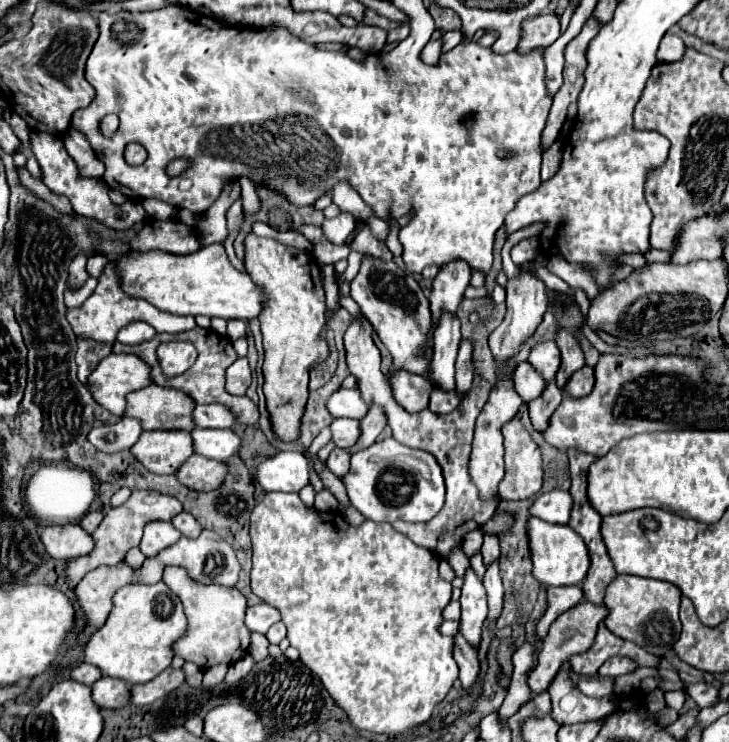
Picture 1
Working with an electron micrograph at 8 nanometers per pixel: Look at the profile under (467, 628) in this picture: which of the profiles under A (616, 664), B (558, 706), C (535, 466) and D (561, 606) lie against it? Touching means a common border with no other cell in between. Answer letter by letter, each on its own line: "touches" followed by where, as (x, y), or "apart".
A: apart
B: apart
C: apart
D: apart

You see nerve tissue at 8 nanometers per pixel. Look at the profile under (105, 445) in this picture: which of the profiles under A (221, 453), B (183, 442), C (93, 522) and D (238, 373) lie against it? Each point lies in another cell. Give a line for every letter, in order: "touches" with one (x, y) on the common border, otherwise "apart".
A: apart
B: touches (137, 440)
C: apart
D: apart

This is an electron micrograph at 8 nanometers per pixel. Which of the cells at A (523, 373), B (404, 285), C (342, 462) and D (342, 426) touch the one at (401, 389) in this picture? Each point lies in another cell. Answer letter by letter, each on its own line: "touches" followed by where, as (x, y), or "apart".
A: apart
B: touches (411, 371)
C: apart
D: apart

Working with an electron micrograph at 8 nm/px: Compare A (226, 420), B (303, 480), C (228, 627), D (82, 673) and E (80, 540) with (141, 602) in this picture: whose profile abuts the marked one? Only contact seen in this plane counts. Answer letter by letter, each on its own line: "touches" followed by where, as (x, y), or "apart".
A: apart
B: apart
C: touches (183, 611)
D: touches (93, 665)
E: apart

